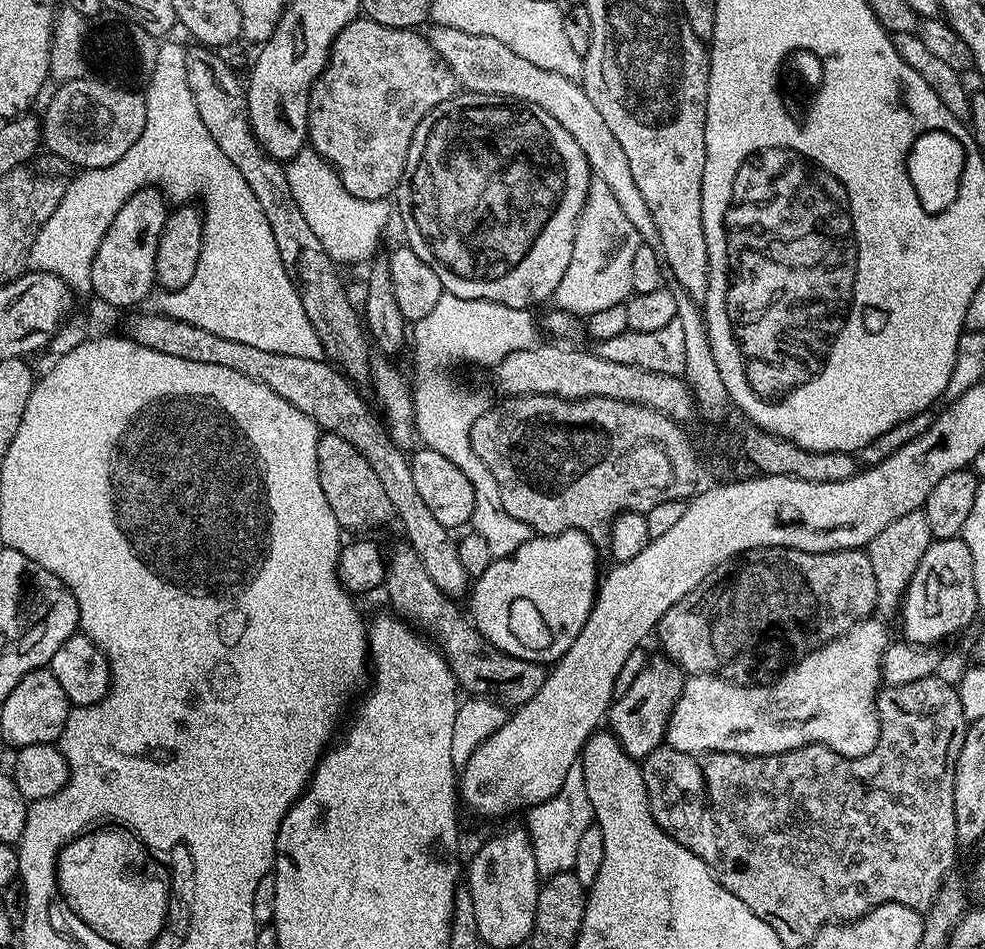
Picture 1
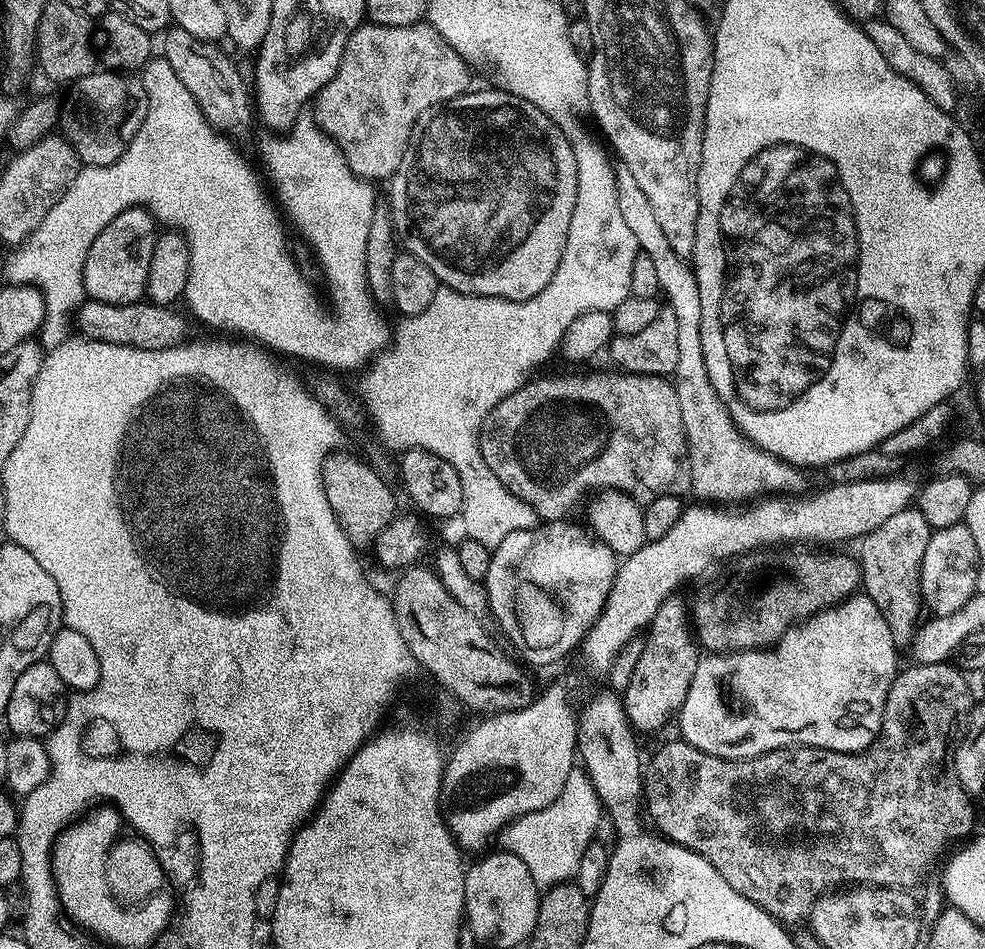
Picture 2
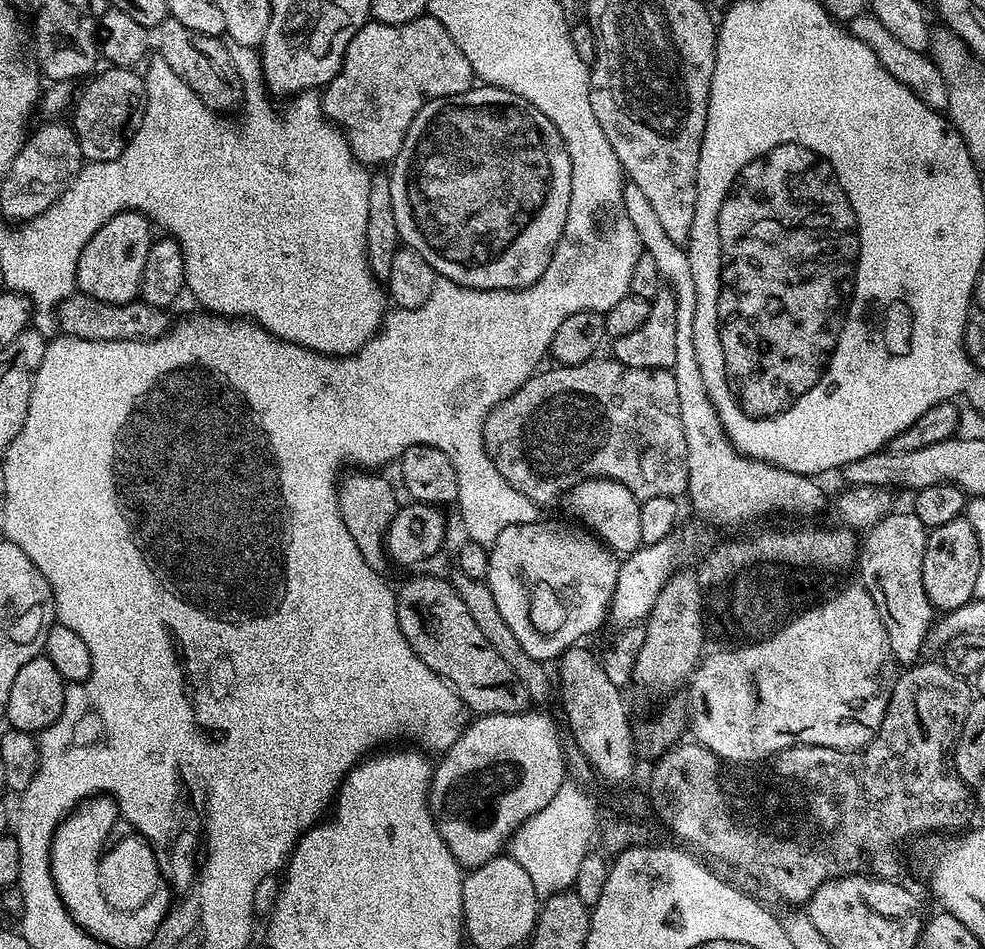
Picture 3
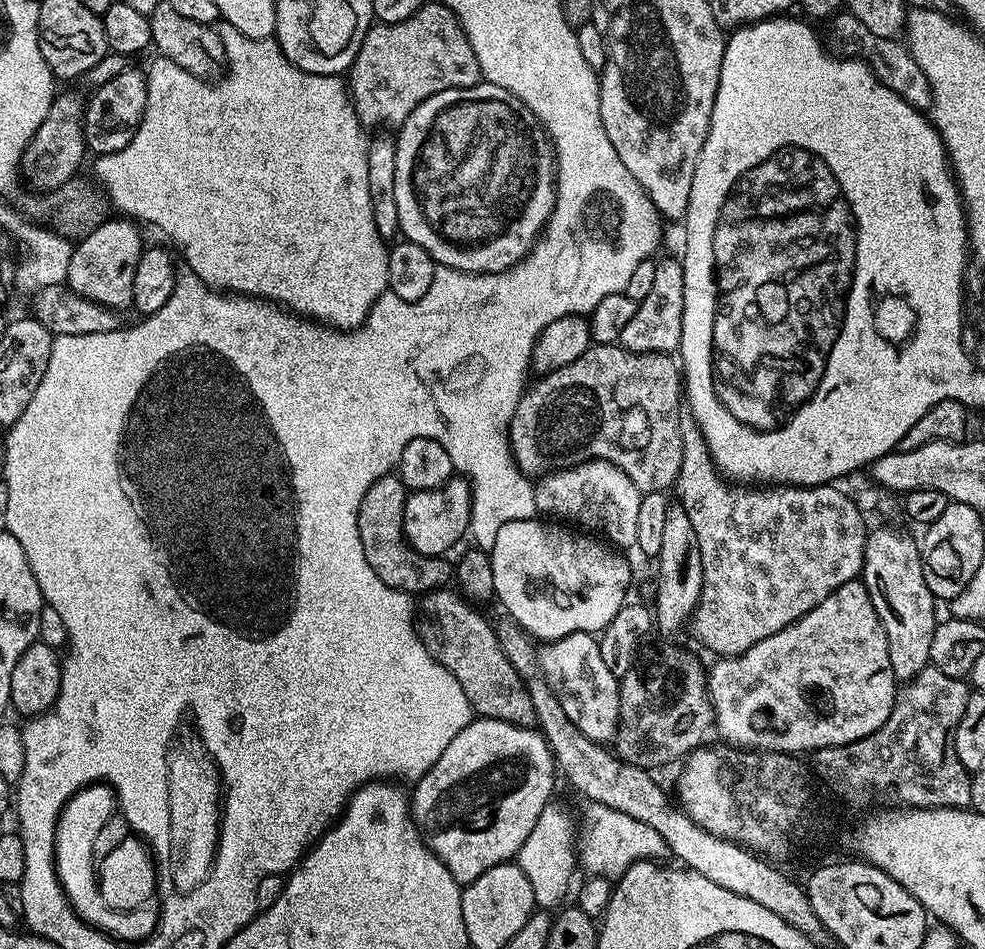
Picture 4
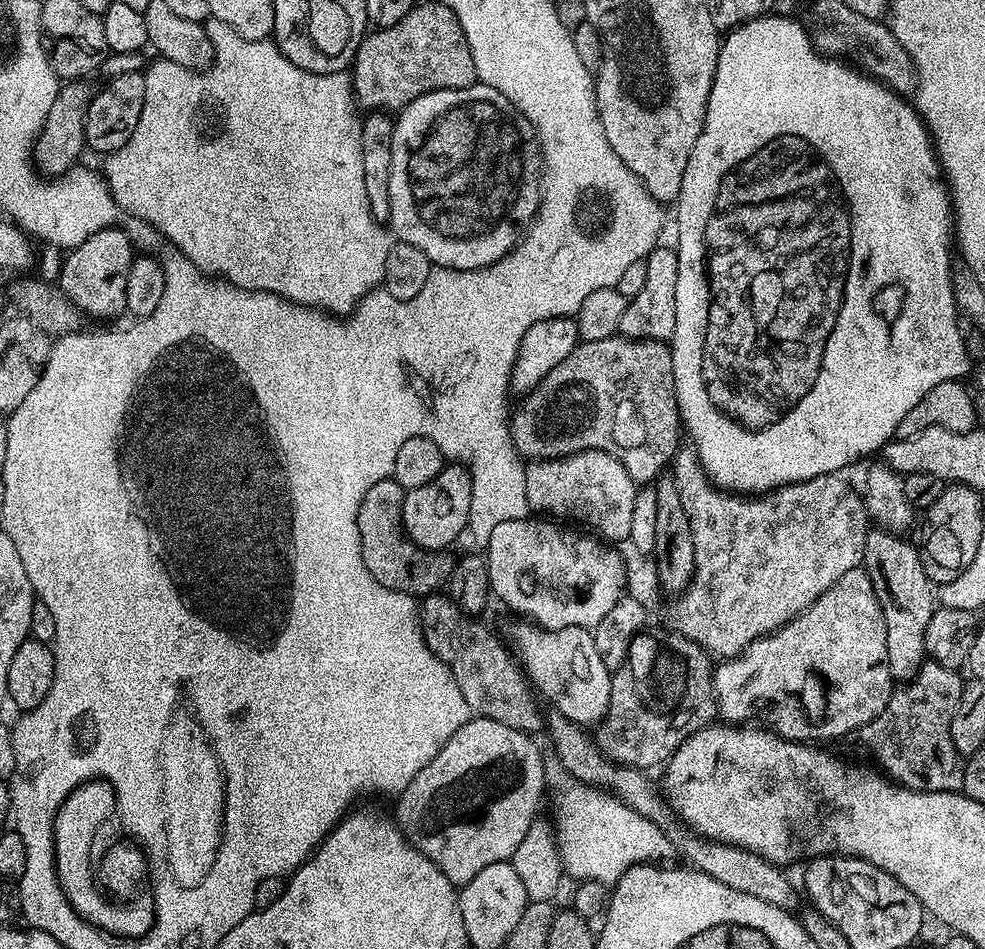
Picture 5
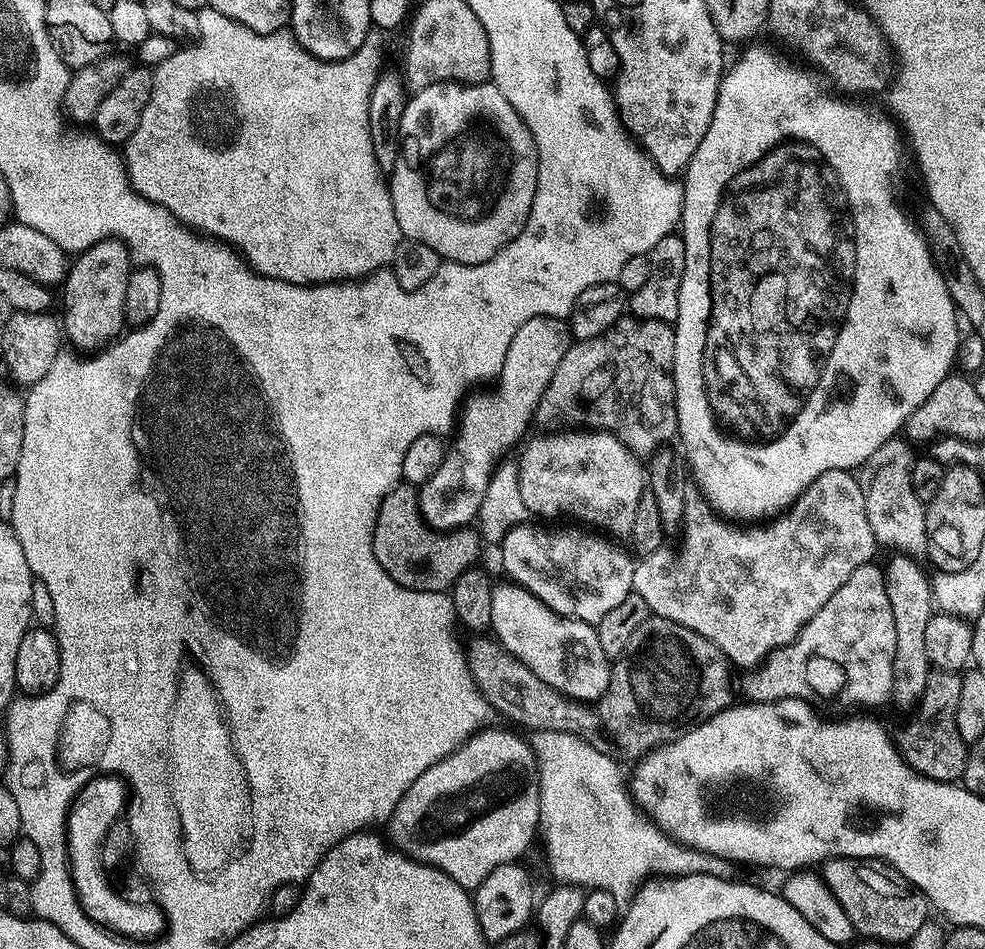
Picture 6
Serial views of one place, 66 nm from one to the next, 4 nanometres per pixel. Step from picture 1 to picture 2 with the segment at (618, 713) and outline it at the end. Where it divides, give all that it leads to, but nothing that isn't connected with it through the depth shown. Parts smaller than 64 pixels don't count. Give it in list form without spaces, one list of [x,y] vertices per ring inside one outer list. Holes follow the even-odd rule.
[[[679,595],[669,596],[668,601],[654,614],[643,637],[642,658],[634,666],[630,686],[622,693],[624,713],[628,723],[637,733],[656,732],[668,724],[668,719],[679,713],[682,702],[686,702],[686,690],[690,690],[690,678],[698,666],[698,646],[690,633],[690,608],[679,600]]]

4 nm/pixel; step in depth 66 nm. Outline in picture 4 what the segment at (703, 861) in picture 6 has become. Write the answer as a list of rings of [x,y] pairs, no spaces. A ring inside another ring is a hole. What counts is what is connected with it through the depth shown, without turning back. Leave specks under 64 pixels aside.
[[[605,804],[583,805],[584,813],[578,816],[578,839],[575,841],[575,855],[579,867],[593,876],[619,878],[631,864],[640,860],[653,862],[663,861],[669,855],[666,842],[658,830],[646,826],[646,822],[638,822],[638,818],[630,818],[630,814],[622,814]]]

